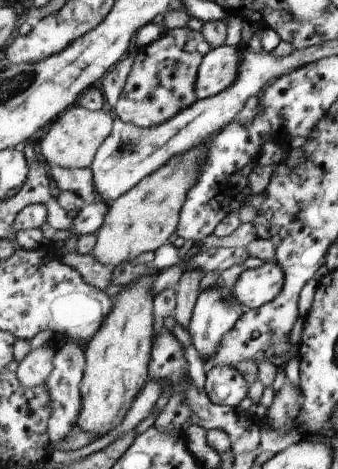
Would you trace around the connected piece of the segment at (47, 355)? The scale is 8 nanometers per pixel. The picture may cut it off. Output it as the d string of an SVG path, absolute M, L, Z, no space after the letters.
M44 344L29 352L18 364L16 374L20 382L27 387L46 384L53 372L53 360L56 359L58 349Z

